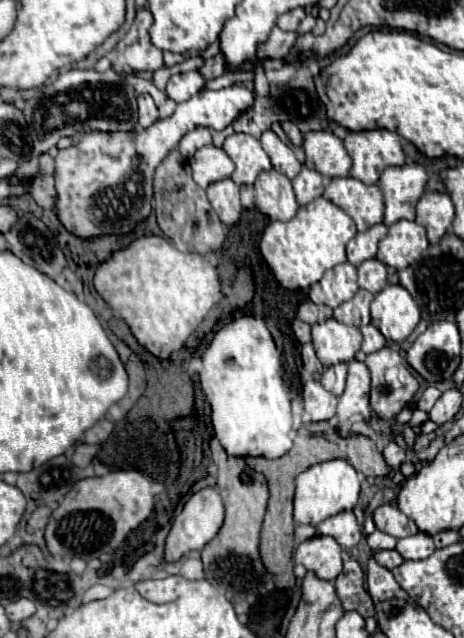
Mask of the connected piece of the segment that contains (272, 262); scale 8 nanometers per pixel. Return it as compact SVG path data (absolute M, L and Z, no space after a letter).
M315 198L307 206L301 206L297 216L289 222L271 222L261 238L259 250L273 270L279 284L287 290L305 290L308 298L317 305L327 305L333 302L333 268L343 264L345 246L357 234L355 222L331 200Z

